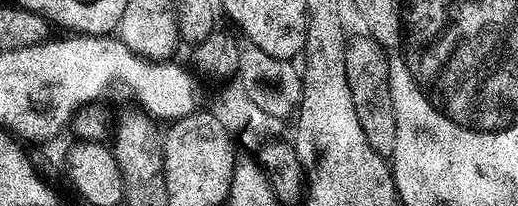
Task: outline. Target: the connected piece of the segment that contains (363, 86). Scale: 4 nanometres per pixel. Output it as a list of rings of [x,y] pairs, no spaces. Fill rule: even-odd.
[[[370,37],[352,38],[347,44],[345,53],[345,77],[349,77],[349,93],[353,96],[353,109],[357,109],[357,121],[361,121],[361,129],[365,129],[369,145],[373,145],[373,149],[377,149],[379,155],[389,157],[397,141],[397,121],[391,100],[387,52],[383,50],[383,46]]]

